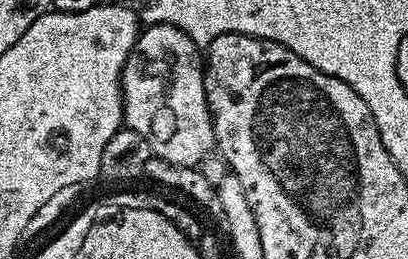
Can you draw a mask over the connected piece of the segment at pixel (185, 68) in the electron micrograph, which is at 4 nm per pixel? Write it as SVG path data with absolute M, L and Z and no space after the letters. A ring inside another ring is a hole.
M172 24L146 26L139 33L136 44L122 69L122 116L125 125L140 132L148 140L150 153L176 166L201 167L212 154L214 141L214 121L208 108L204 88L204 58L200 47L180 28Z

